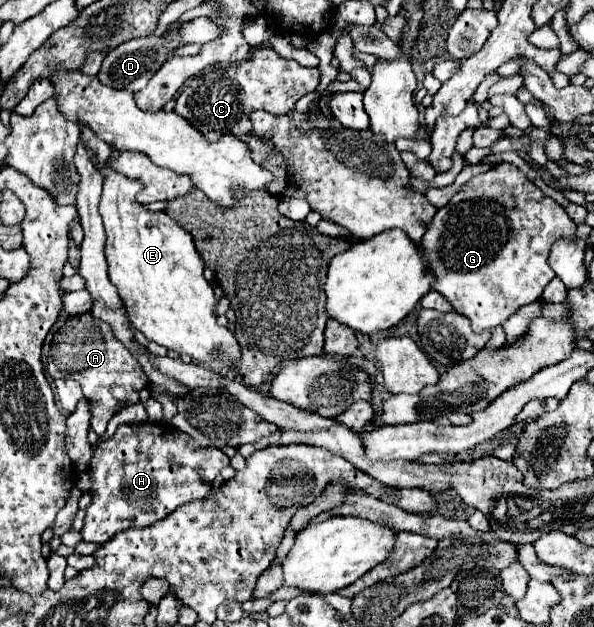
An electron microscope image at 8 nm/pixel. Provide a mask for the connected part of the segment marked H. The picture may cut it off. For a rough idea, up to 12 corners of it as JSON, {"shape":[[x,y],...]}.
{"shape":[[170,423],[92,451],[82,541],[206,497],[228,461]]}

